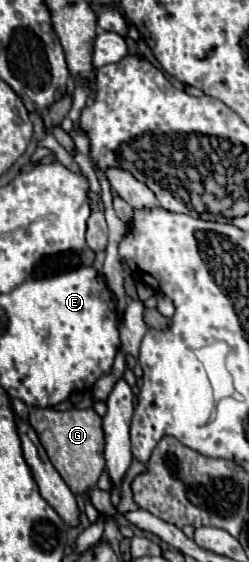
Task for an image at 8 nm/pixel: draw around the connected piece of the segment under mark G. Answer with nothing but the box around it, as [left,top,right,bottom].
[30,408,106,494]

